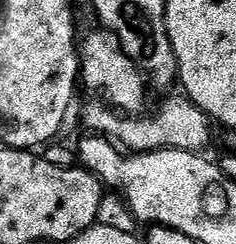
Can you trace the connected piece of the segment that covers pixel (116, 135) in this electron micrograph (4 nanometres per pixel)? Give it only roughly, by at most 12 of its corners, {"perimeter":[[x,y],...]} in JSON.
{"perimeter":[[187,96],[151,117],[73,100],[62,136],[86,130],[130,153],[204,154],[214,122]]}

